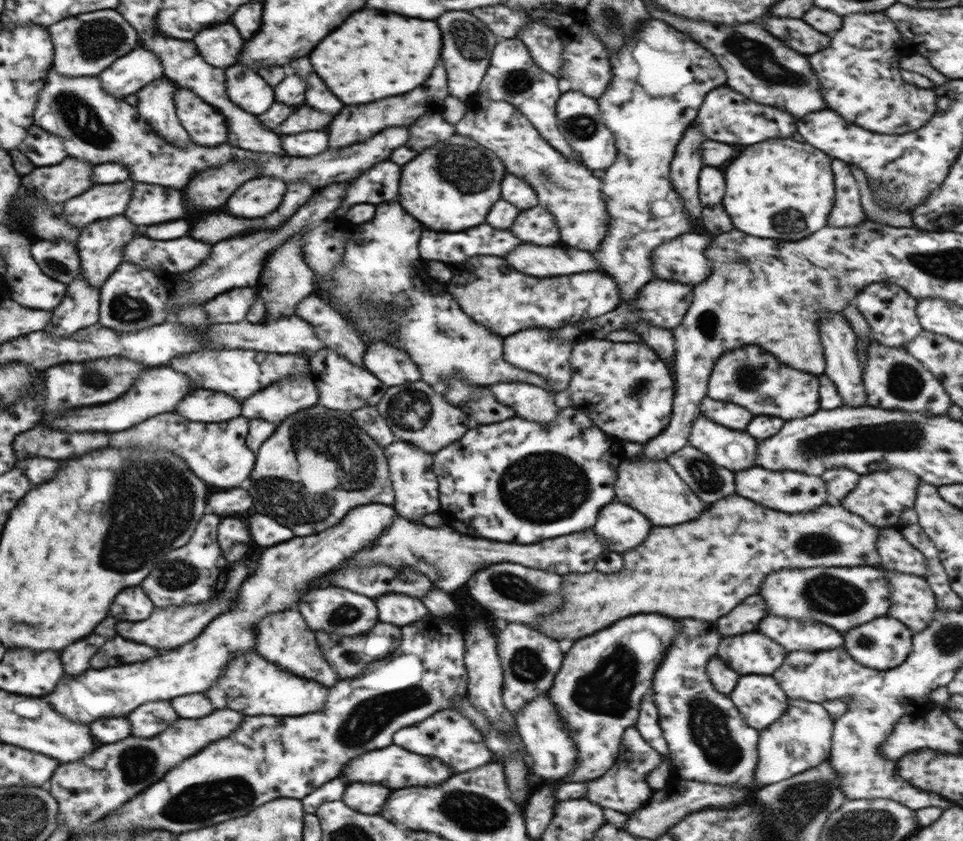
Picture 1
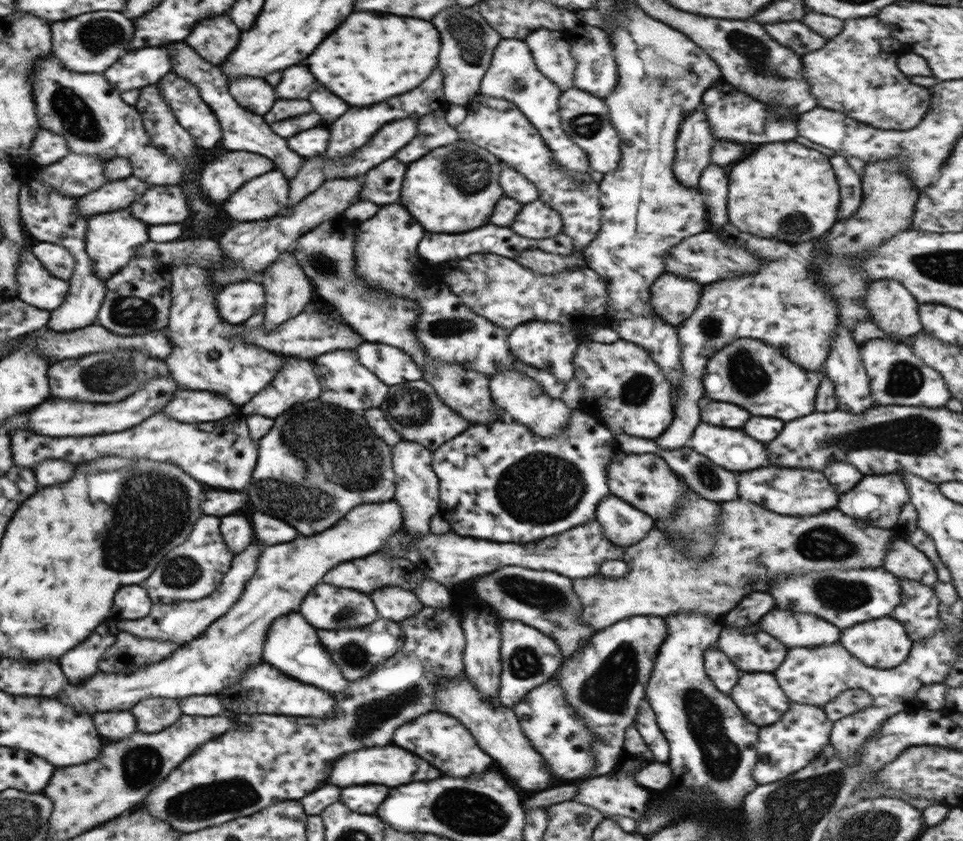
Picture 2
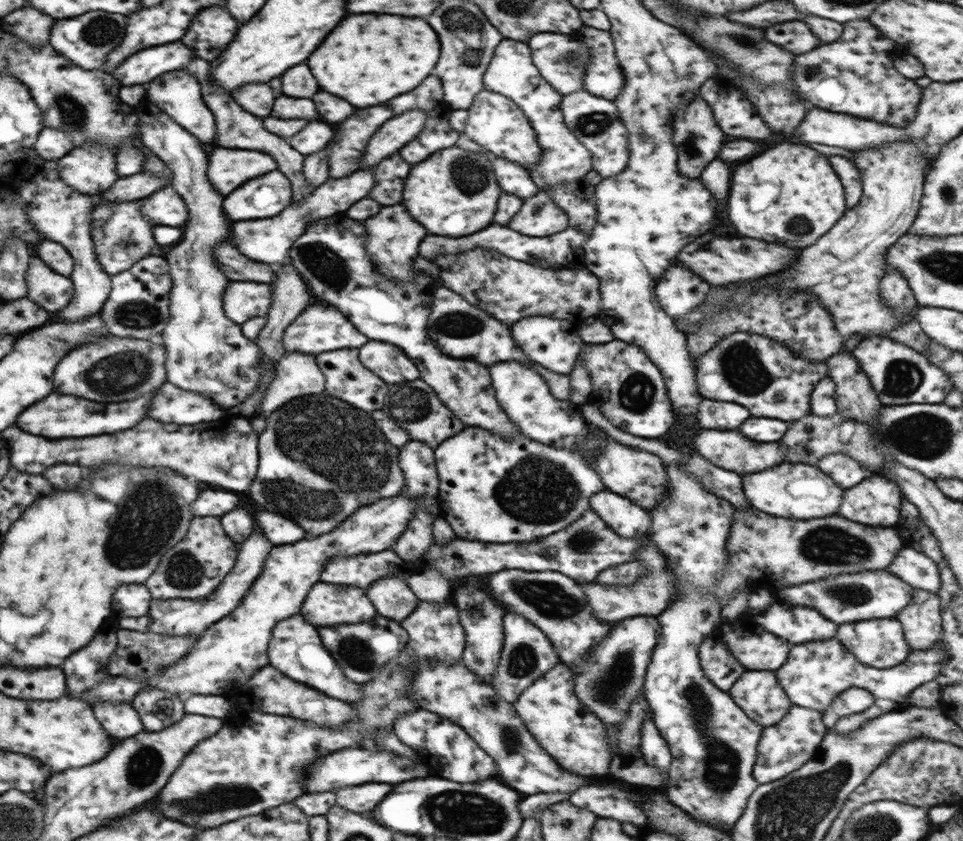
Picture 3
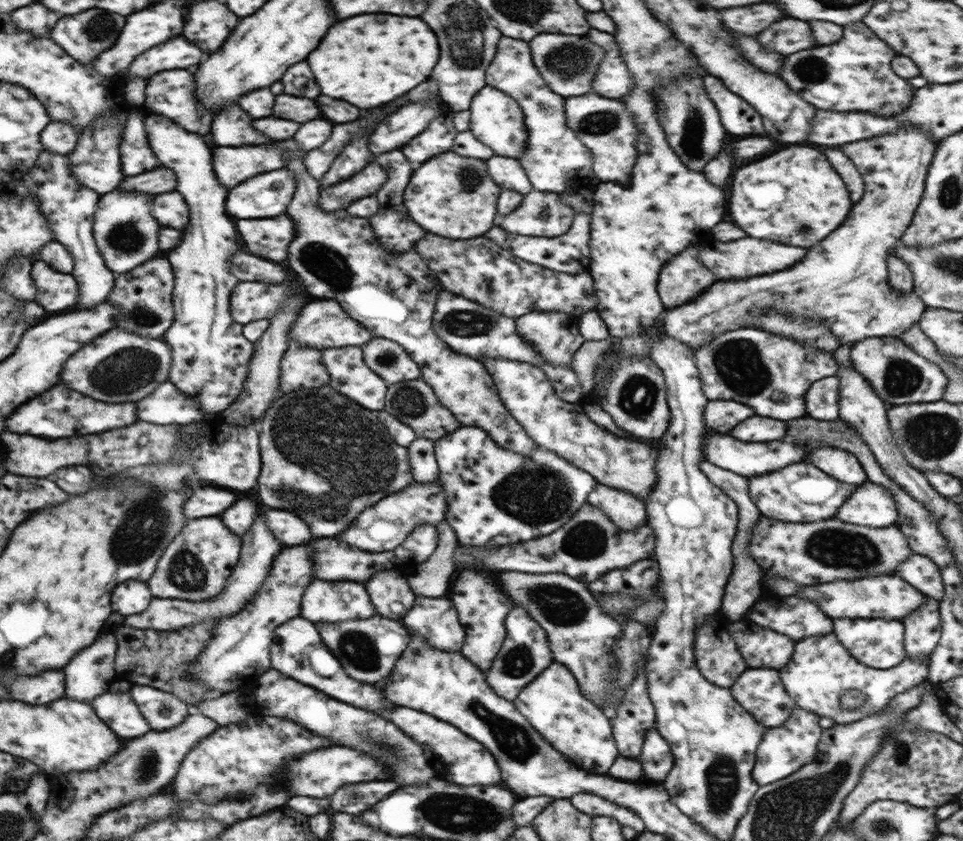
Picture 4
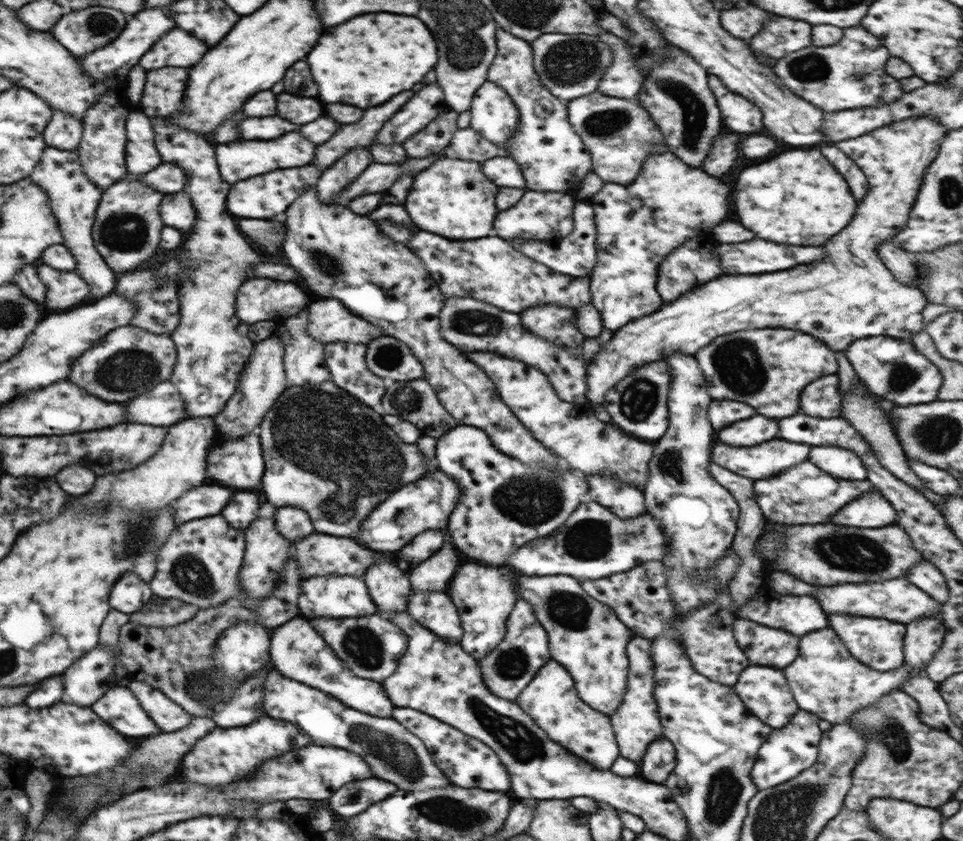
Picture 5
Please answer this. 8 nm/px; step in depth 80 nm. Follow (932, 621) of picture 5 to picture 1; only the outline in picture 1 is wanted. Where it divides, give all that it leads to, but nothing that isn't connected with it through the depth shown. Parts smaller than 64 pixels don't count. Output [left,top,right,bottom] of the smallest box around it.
[884,571,937,636]

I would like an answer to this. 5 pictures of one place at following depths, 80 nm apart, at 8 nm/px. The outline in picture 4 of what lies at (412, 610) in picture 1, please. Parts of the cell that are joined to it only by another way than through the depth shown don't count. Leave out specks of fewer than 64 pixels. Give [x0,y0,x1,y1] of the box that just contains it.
[366,568,416,621]

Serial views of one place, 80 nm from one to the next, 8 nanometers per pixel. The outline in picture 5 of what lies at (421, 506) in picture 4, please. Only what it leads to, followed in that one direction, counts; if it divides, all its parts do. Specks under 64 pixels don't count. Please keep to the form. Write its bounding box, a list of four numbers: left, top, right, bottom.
[357,470,462,552]

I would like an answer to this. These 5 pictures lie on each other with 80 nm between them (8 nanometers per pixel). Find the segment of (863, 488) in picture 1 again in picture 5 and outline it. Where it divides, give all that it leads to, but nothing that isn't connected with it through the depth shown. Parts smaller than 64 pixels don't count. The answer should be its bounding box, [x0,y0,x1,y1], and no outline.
[831,492,896,528]

